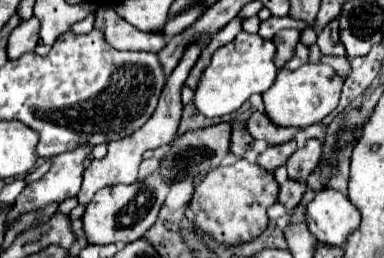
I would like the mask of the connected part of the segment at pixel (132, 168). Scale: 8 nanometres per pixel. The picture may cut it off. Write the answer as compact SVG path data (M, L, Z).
M207 37L203 39L195 39L195 43L187 43L185 51L183 51L183 57L179 61L179 65L173 69L173 73L167 77L167 83L161 91L161 97L159 97L159 103L157 103L157 109L153 111L151 119L139 129L135 131L133 135L129 137L123 137L119 141L111 141L109 143L109 149L107 149L107 155L103 159L93 159L91 165L85 169L83 173L83 185L81 185L81 191L77 195L79 203L89 203L93 199L93 195L103 189L103 187L113 187L117 183L135 183L137 181L137 173L139 173L139 165L141 165L141 159L143 159L143 153L147 149L157 149L161 145L167 145L171 143L175 137L177 137L177 127L179 127L179 121L181 121L181 113L183 113L183 105L181 105L181 87L191 71L191 67L195 65L195 61L199 59L201 55L201 47L205 43Z

